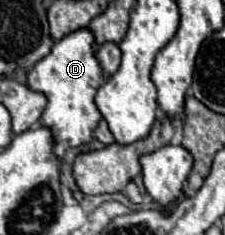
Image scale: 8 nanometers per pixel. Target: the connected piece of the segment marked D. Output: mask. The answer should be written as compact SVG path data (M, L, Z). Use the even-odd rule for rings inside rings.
M76 30L54 42L50 54L38 60L28 72L28 88L44 94L48 100L40 126L50 130L54 142L66 142L70 148L80 148L94 140L94 130L102 120L102 114L94 104L94 96L100 86L102 72L92 48L90 30Z

